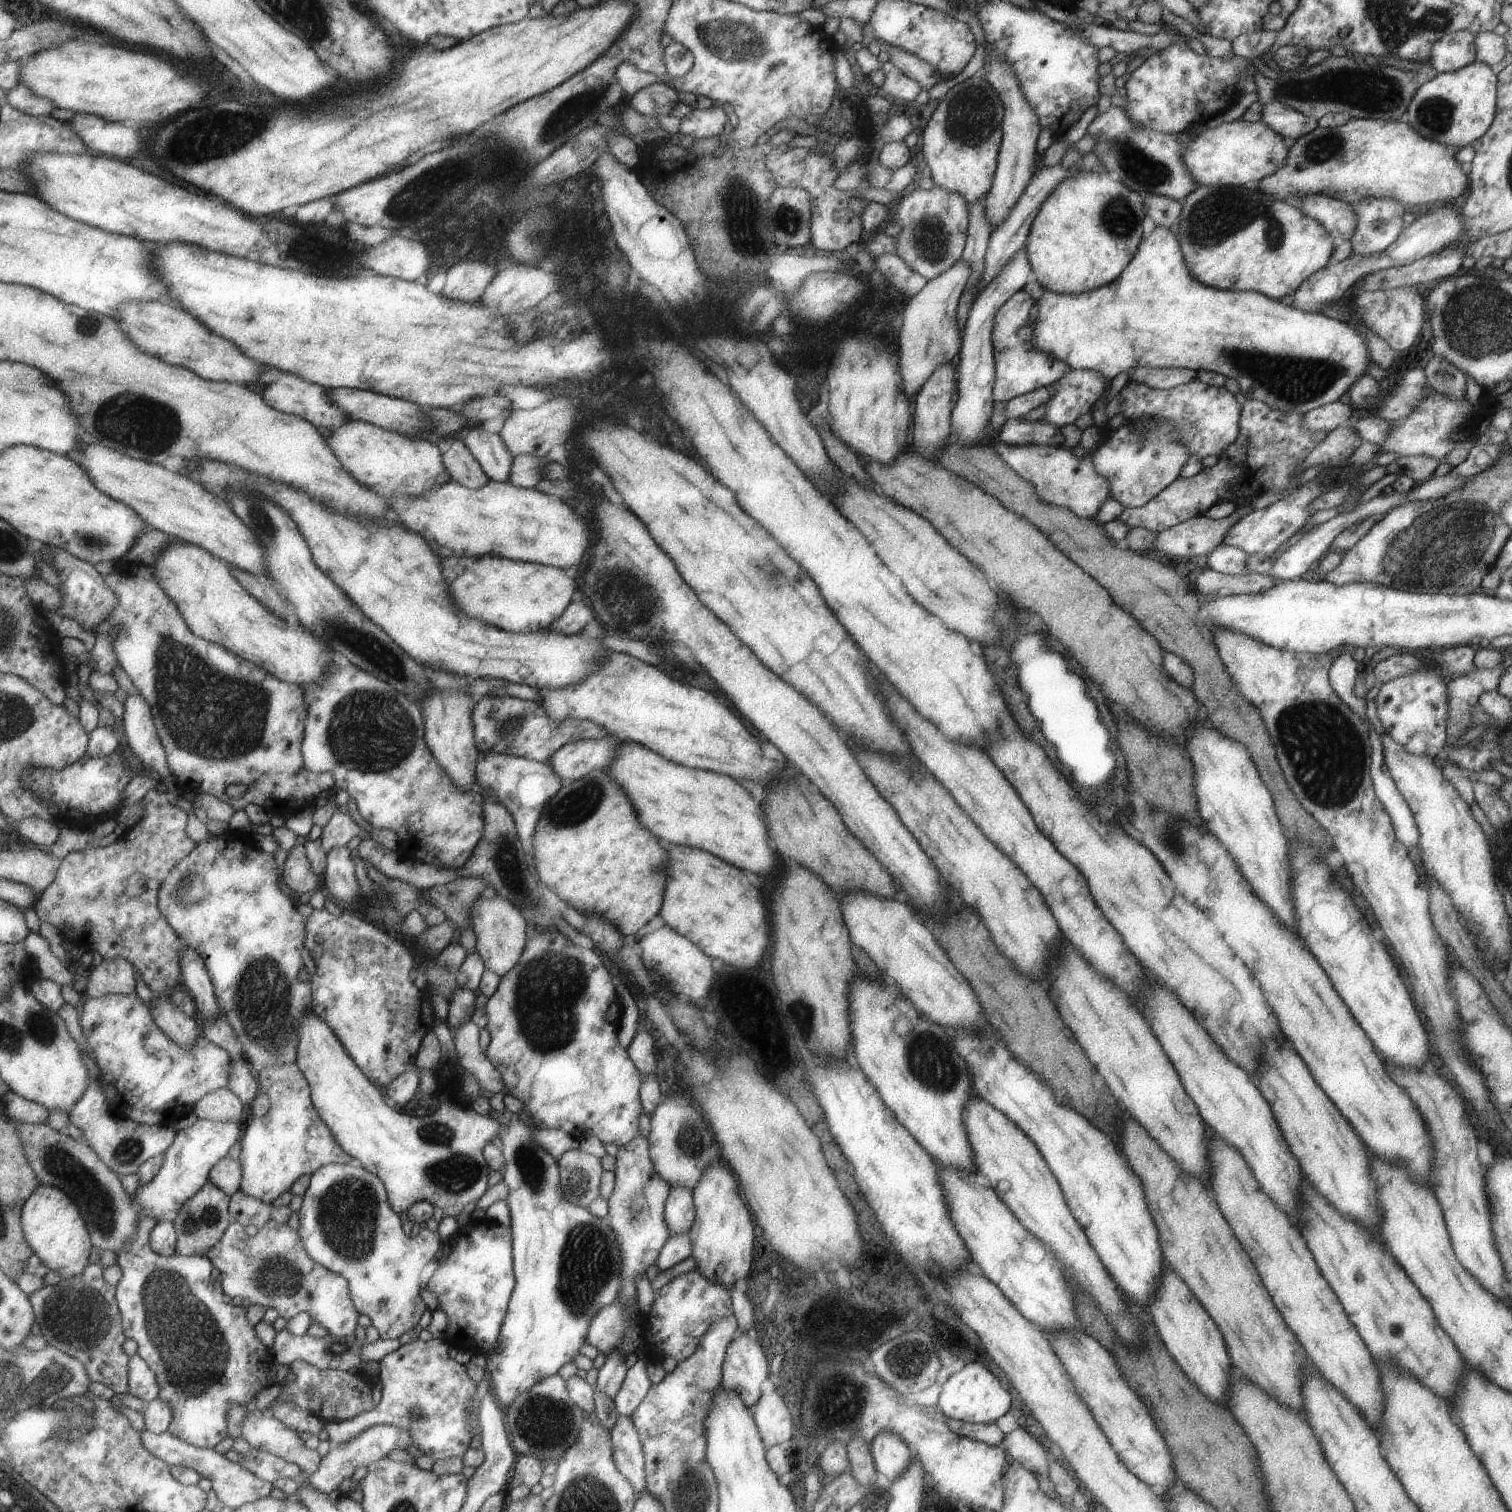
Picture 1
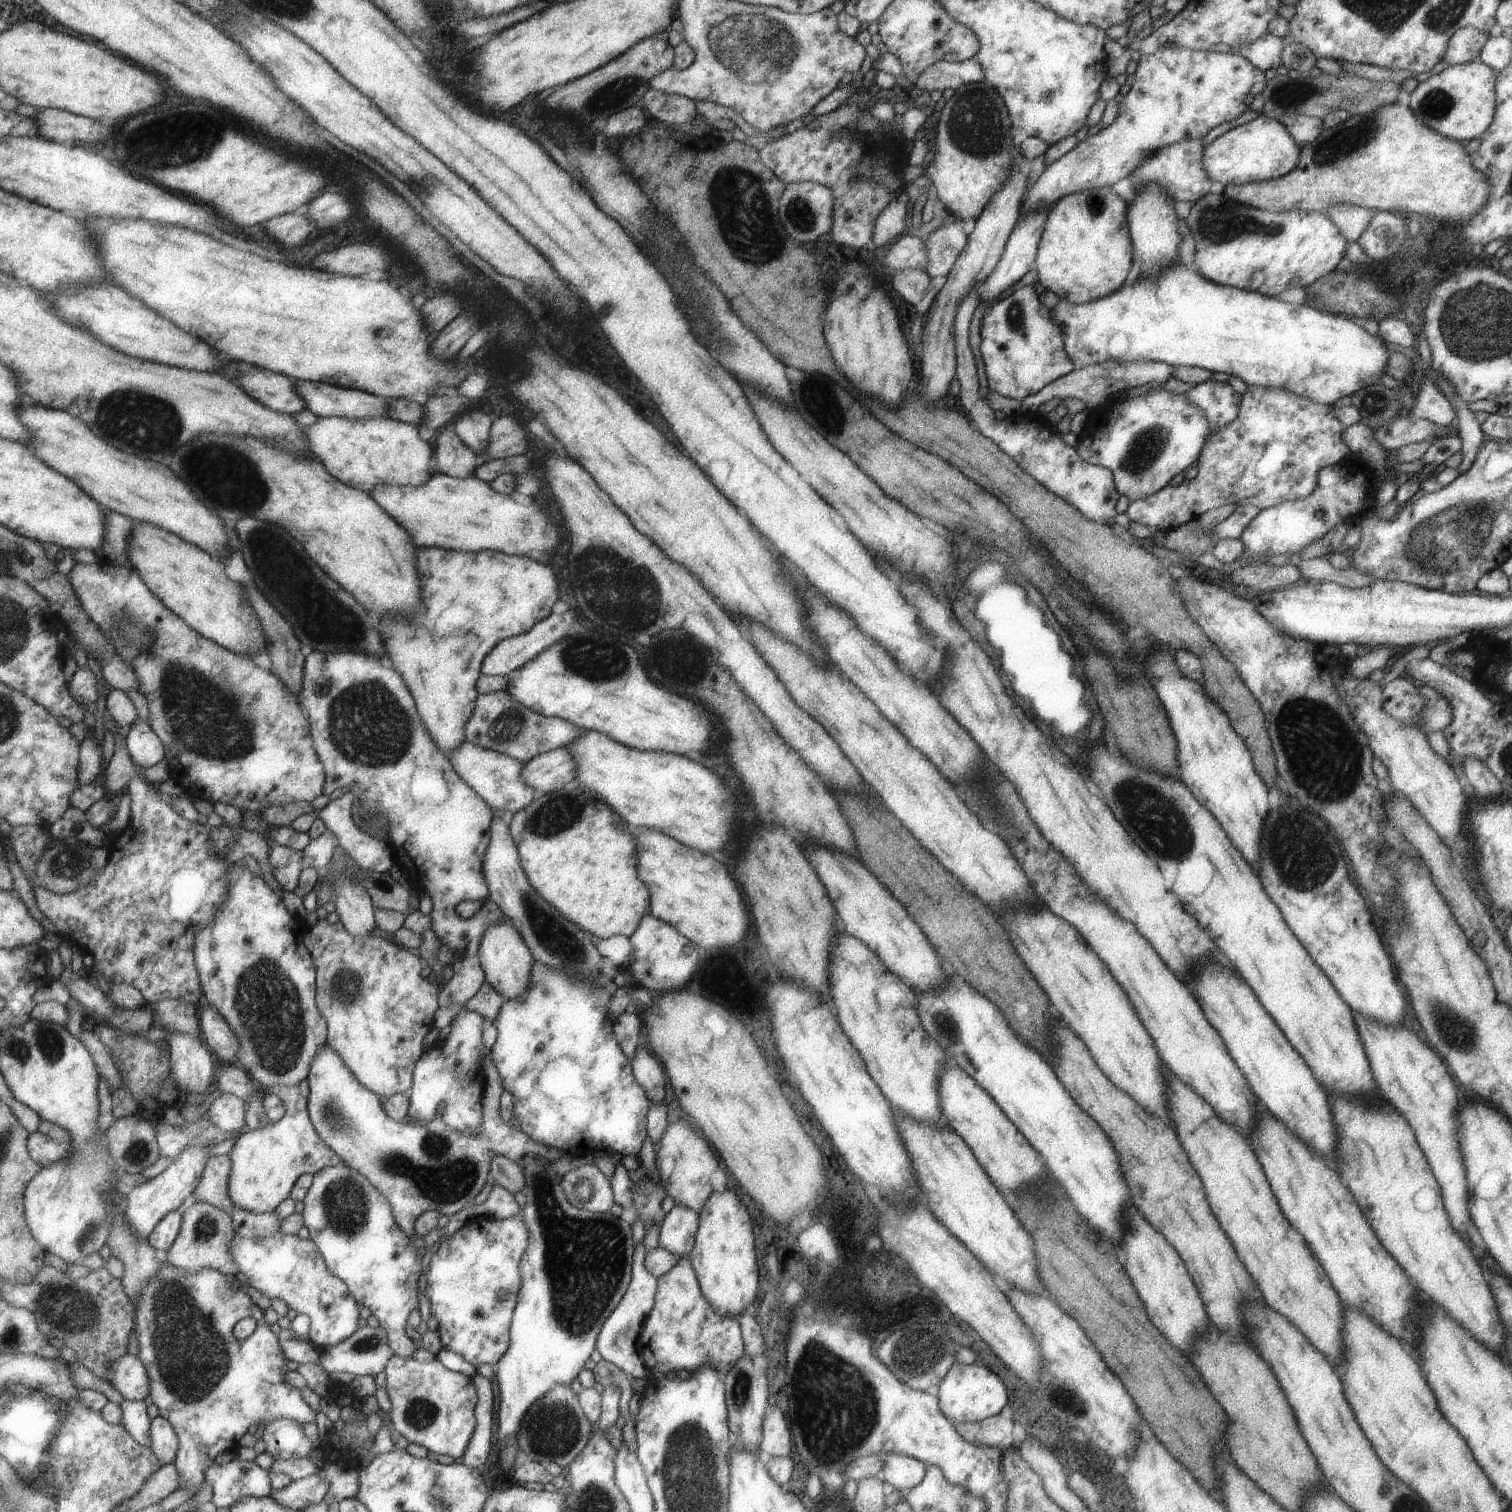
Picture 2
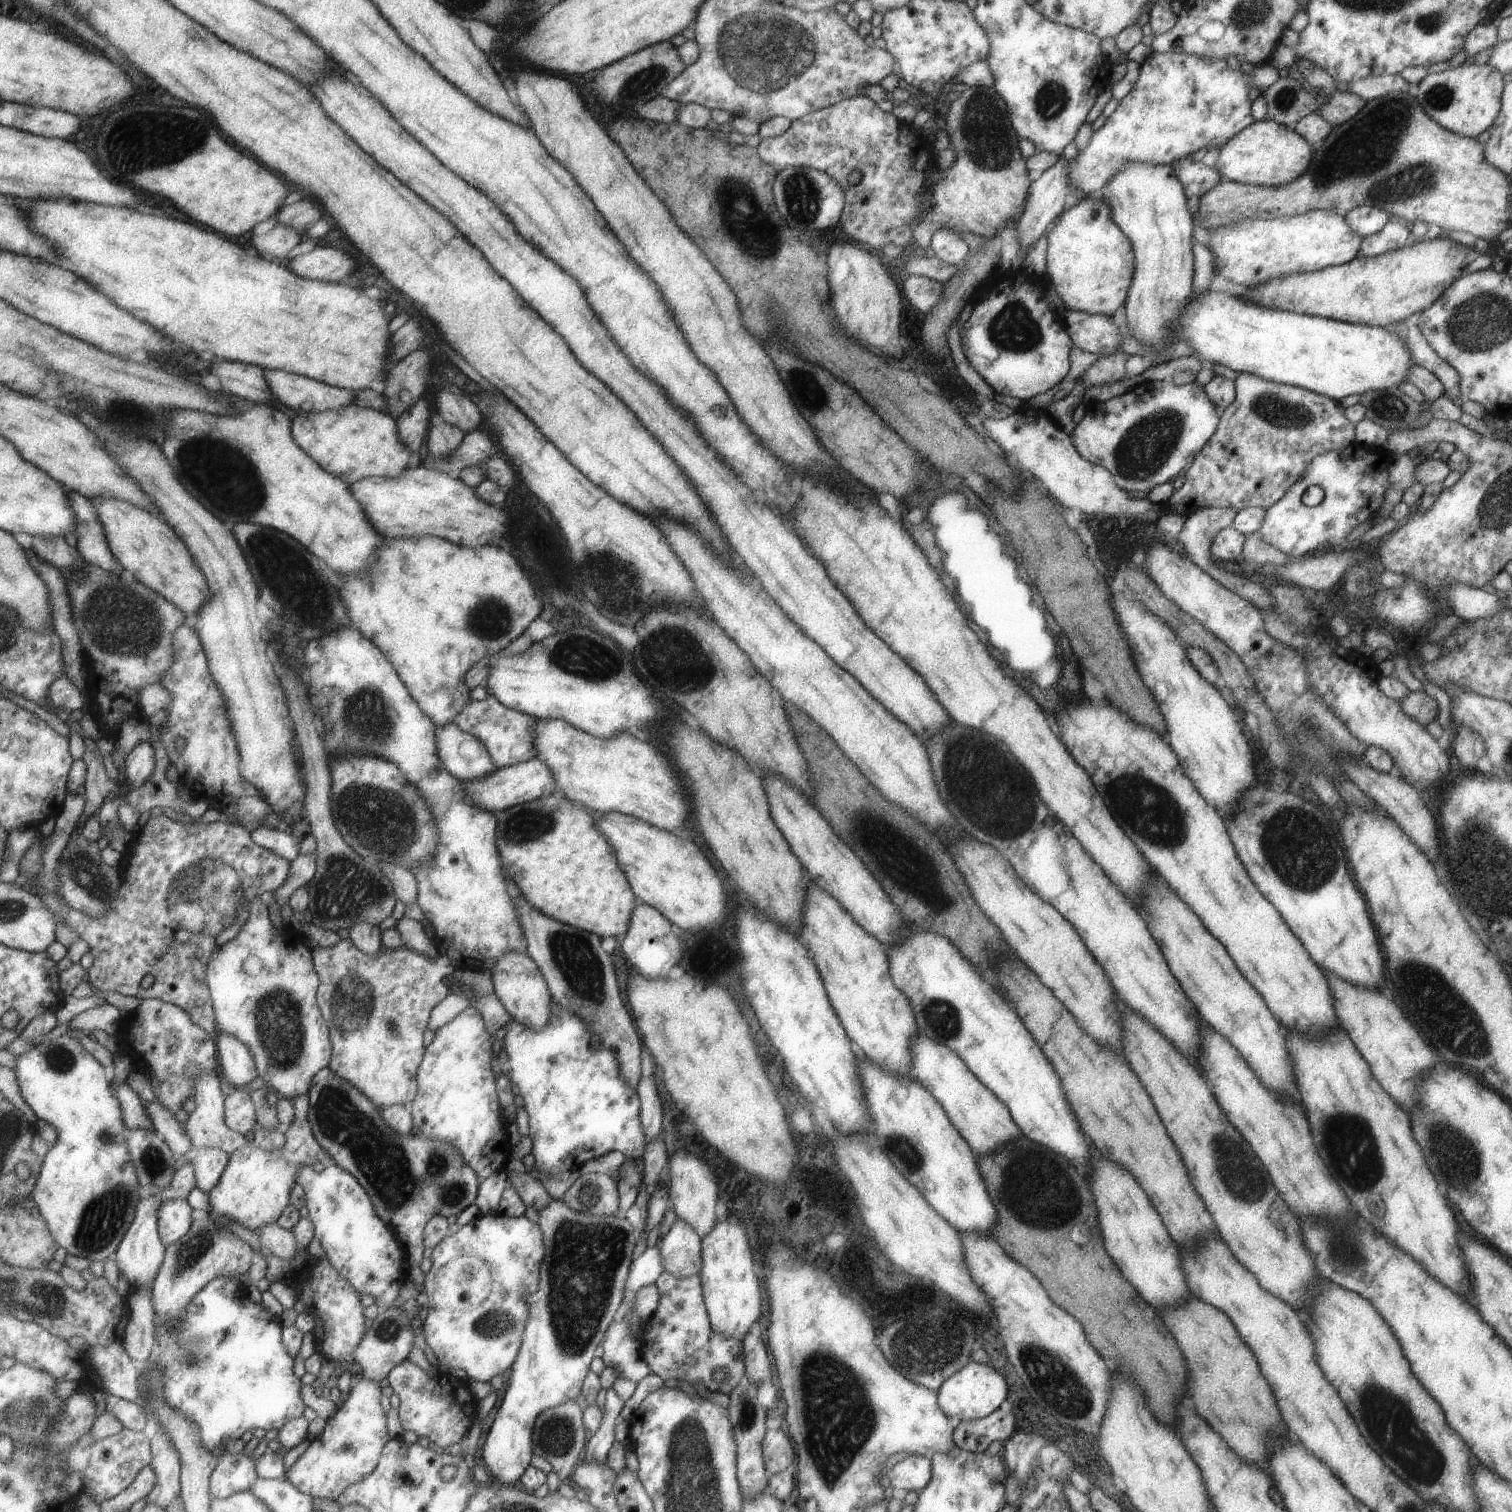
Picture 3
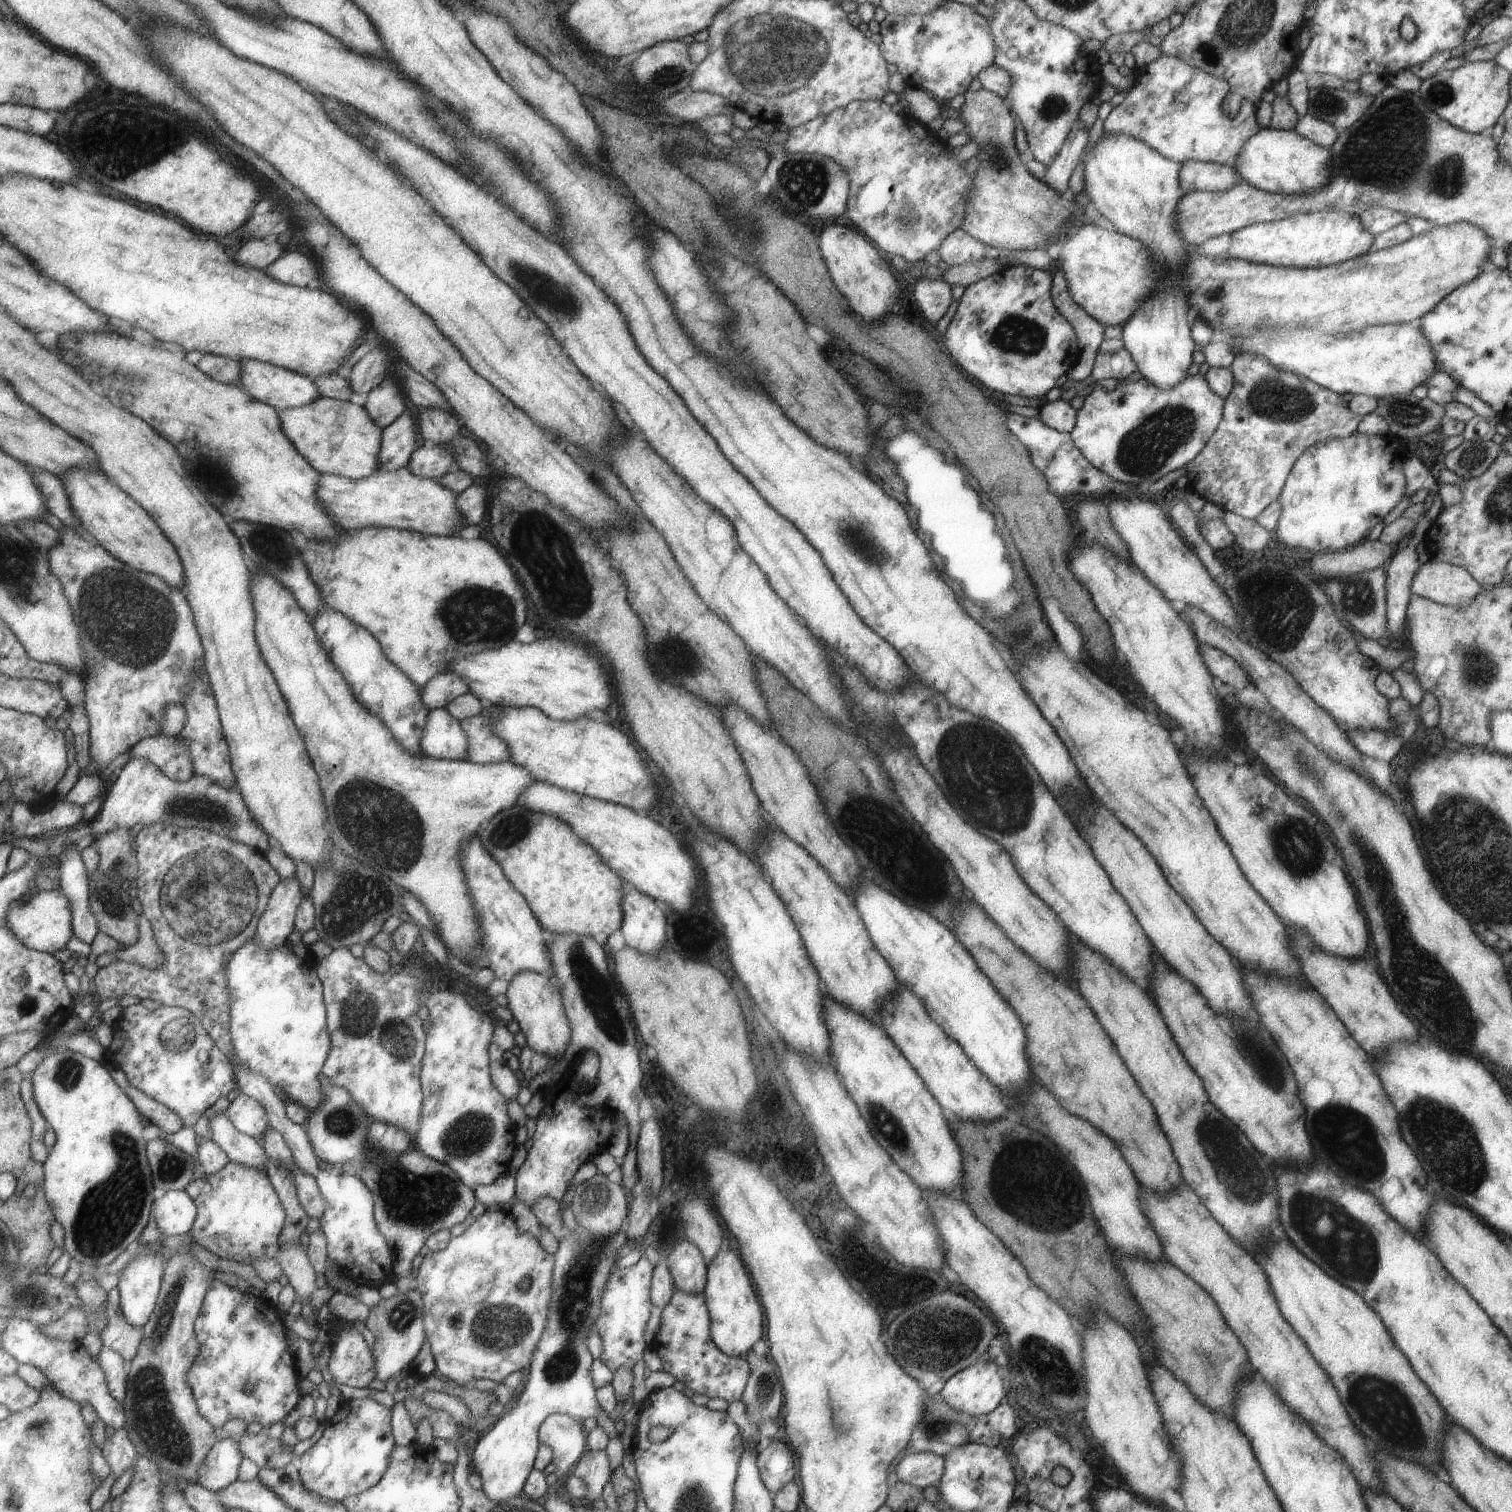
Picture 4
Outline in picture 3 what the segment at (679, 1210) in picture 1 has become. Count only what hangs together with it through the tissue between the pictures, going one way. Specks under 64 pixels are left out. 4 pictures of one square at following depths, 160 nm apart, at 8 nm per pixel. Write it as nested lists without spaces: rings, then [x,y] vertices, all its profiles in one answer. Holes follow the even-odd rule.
[[[676,1218],[658,1244],[664,1270],[679,1278],[698,1275],[702,1267],[700,1239],[691,1226]]]

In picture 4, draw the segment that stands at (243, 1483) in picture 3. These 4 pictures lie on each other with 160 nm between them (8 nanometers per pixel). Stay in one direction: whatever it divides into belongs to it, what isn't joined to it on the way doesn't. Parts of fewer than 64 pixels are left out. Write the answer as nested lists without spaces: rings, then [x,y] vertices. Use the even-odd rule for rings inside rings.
[[[231,1437],[221,1439],[209,1451],[204,1463],[201,1463],[197,1482],[217,1493],[239,1479],[243,1459],[237,1440]]]

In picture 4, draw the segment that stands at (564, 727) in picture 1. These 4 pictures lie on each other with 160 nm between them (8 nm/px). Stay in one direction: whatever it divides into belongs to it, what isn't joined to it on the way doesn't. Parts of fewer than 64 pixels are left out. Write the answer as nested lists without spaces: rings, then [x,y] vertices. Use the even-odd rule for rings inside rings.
[[[489,706],[489,708],[482,710],[481,713],[459,721],[461,730],[467,737],[466,753],[464,758],[469,762],[479,764],[500,763],[507,761],[509,758],[507,744],[505,744],[497,735],[494,735],[492,733],[492,729],[490,728],[488,720],[491,719],[491,711],[492,706]]]

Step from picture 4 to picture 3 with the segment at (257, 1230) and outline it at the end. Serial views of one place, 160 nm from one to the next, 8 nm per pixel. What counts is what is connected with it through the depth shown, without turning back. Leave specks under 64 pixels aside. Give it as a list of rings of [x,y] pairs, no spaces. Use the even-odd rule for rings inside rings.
[[[301,1095],[291,1099],[294,1100],[296,1117],[295,1122],[285,1129],[285,1146],[269,1151],[251,1141],[243,1148],[239,1147],[232,1154],[223,1176],[213,1190],[208,1192],[216,1224],[223,1230],[229,1230],[225,1226],[228,1223],[236,1222],[256,1233],[266,1224],[277,1223],[285,1208],[291,1204],[292,1190],[297,1183],[297,1171],[307,1166],[318,1167],[321,1160],[330,1156],[314,1135],[309,1116],[310,1096]]]

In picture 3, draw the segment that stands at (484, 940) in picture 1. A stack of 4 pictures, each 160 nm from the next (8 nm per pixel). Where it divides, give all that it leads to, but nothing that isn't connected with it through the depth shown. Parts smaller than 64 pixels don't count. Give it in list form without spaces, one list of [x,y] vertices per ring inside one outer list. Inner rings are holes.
[[[507,951],[495,961],[489,972],[492,974],[493,993],[511,1020],[525,1025],[525,1028],[543,1029],[548,1023],[552,1000],[545,979],[533,960],[527,955]]]

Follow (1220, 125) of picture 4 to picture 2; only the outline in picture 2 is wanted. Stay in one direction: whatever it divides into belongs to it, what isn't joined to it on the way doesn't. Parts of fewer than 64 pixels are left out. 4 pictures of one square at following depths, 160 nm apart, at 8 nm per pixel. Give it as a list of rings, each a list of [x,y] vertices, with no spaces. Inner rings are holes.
[[[1167,46],[1153,54],[1141,55],[1136,63],[1133,85],[1118,103],[1119,112],[1115,120],[1109,126],[1100,128],[1096,134],[1089,135],[1083,142],[1077,143],[1067,154],[1044,168],[1039,178],[1025,193],[1021,216],[1027,216],[1029,212],[1037,212],[1041,208],[1047,211],[1059,198],[1073,192],[1101,186],[1112,187],[1116,182],[1129,177],[1129,174],[1141,164],[1141,160],[1145,160],[1145,156],[1149,156],[1157,148],[1164,148],[1173,142],[1195,140],[1206,135],[1214,127],[1243,114],[1248,108],[1245,105],[1245,96],[1260,94],[1267,83],[1264,72],[1236,52],[1222,54]]]

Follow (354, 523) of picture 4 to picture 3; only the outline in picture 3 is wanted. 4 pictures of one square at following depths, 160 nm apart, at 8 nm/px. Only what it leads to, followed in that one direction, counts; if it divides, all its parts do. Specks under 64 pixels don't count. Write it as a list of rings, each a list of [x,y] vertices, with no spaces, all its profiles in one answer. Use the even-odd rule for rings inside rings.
[[[423,466],[409,469],[398,477],[371,477],[349,486],[364,506],[368,519],[387,539],[429,535],[475,548],[495,542],[499,545],[499,536],[505,534],[507,516],[503,508],[483,502],[475,488],[463,481]]]

